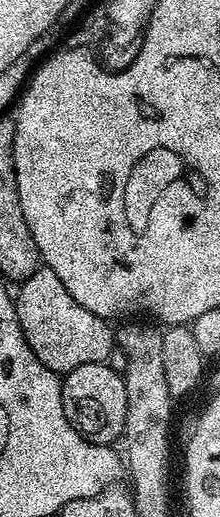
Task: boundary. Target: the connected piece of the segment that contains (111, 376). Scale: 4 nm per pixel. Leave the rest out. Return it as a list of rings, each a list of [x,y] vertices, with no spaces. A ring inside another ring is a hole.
[[[107,362],[80,365],[65,372],[62,379],[62,404],[68,421],[88,442],[114,445],[123,438],[128,413],[125,381]]]

